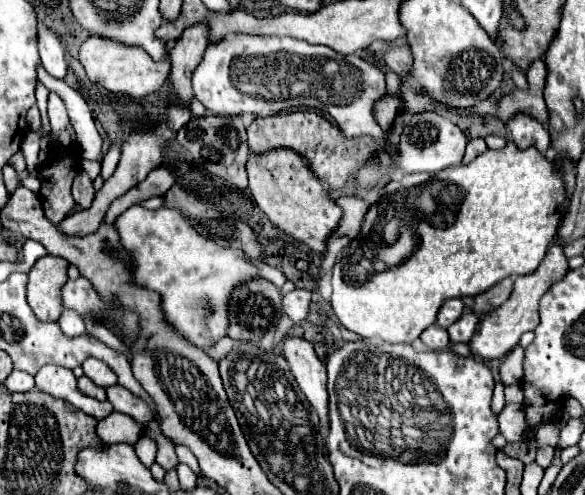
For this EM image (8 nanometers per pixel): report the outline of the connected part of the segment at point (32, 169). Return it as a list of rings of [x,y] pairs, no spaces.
[[[27,132],[23,144],[21,144],[21,152],[26,162],[26,171],[29,176],[37,176],[38,168],[41,165],[38,154],[39,154],[39,132]]]

